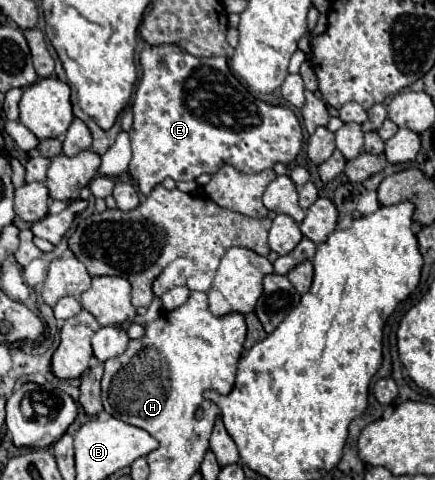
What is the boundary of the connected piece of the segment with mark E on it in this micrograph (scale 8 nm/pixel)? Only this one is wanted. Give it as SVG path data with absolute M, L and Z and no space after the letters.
M178 45L146 47L140 53L142 79L134 95L134 125L130 129L132 161L130 175L138 189L150 195L154 185L168 177L174 181L194 181L198 175L214 175L222 165L232 165L242 173L258 173L276 163L290 165L302 149L302 129L296 115L286 107L274 107L254 99L248 89L230 73L226 57L194 57Z

